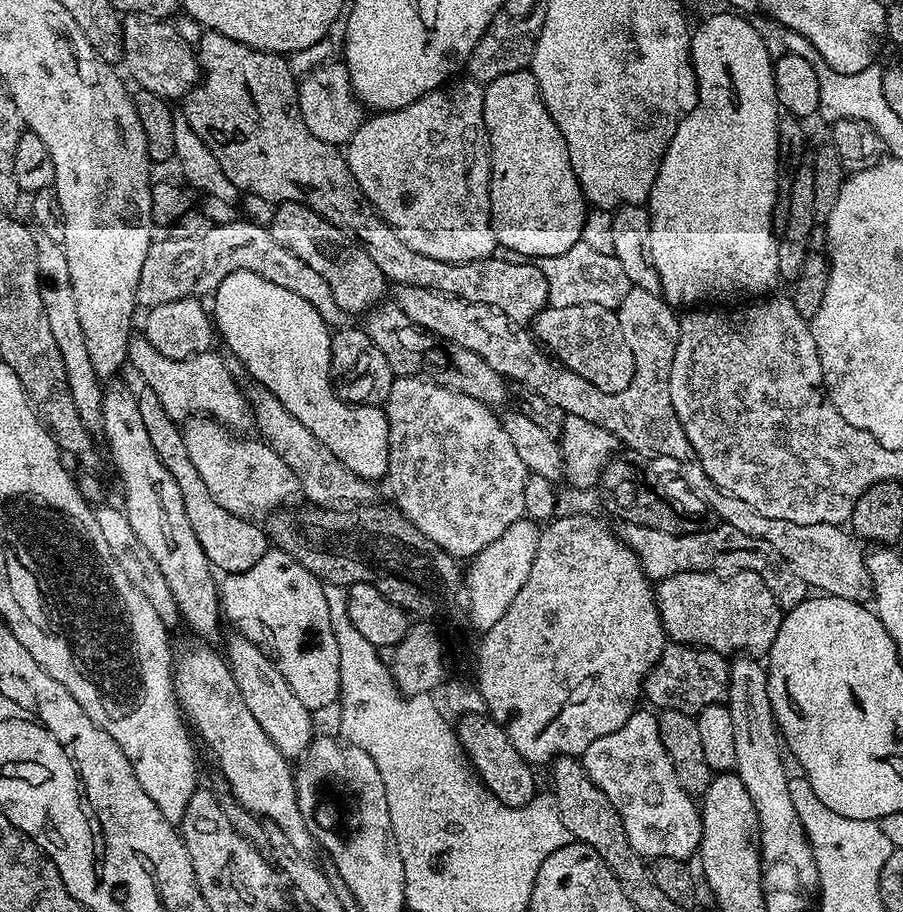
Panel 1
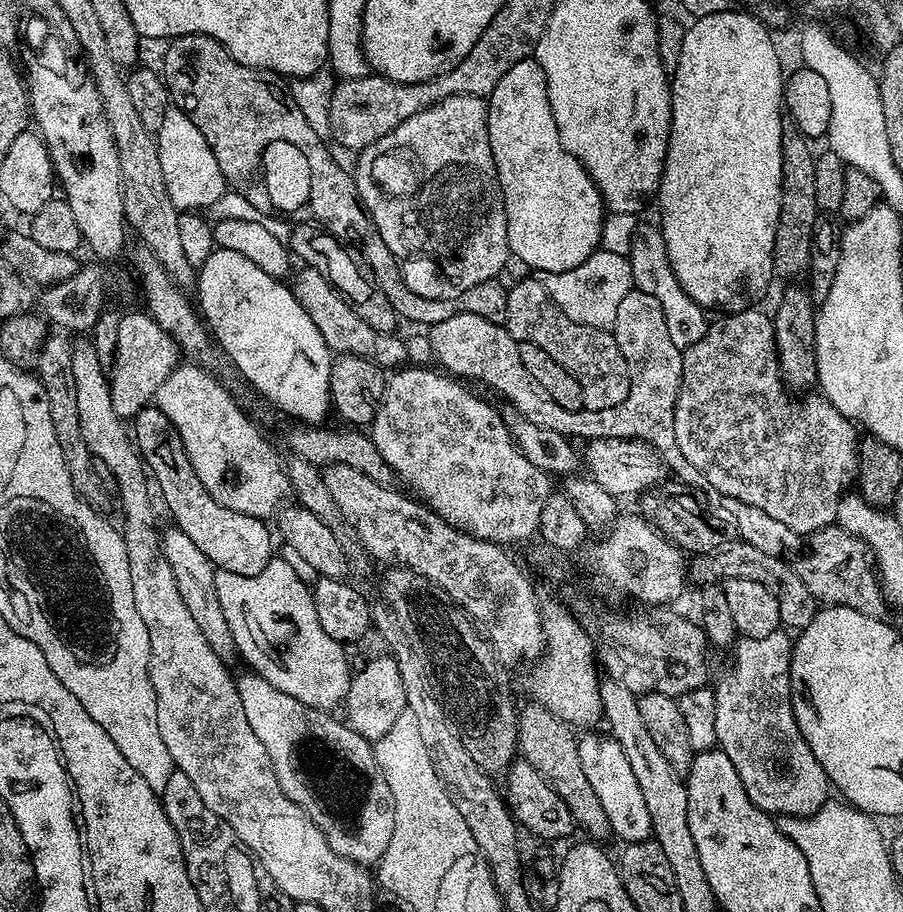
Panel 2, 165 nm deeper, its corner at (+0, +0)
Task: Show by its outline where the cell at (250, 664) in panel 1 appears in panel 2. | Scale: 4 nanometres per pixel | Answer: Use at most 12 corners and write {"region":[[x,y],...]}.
{"region":[[175,526],[160,549],[198,630],[236,652],[214,590],[217,569]]}

